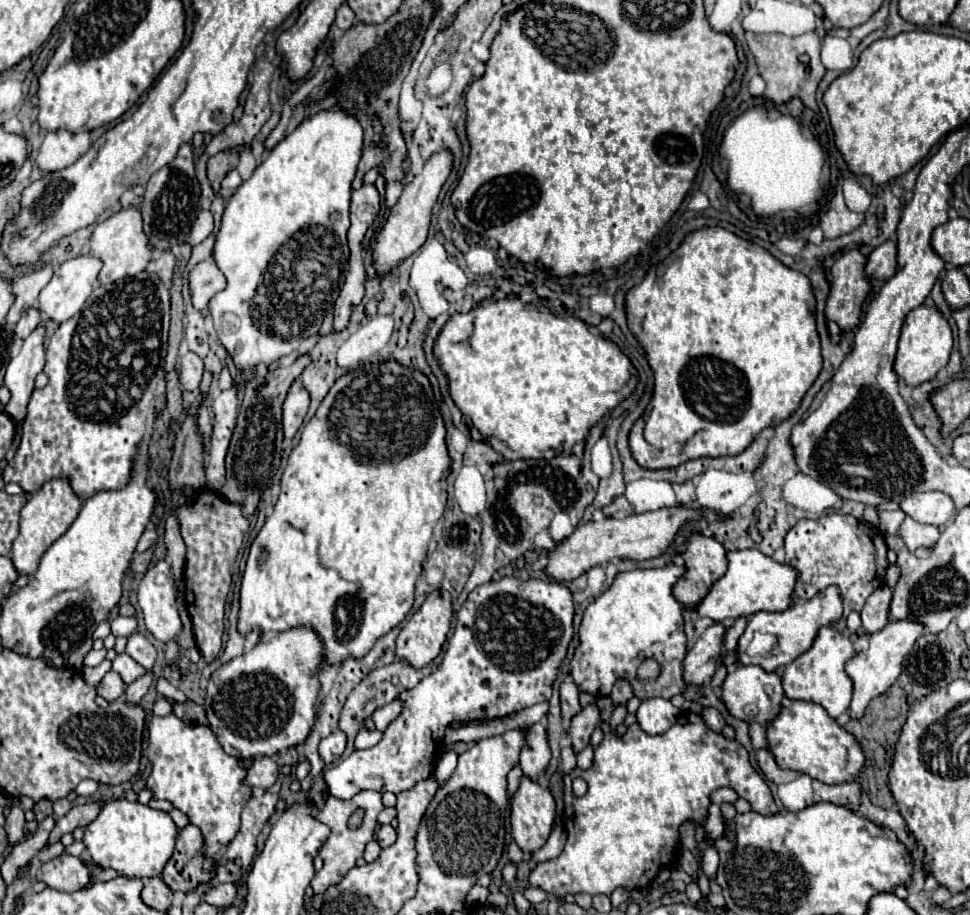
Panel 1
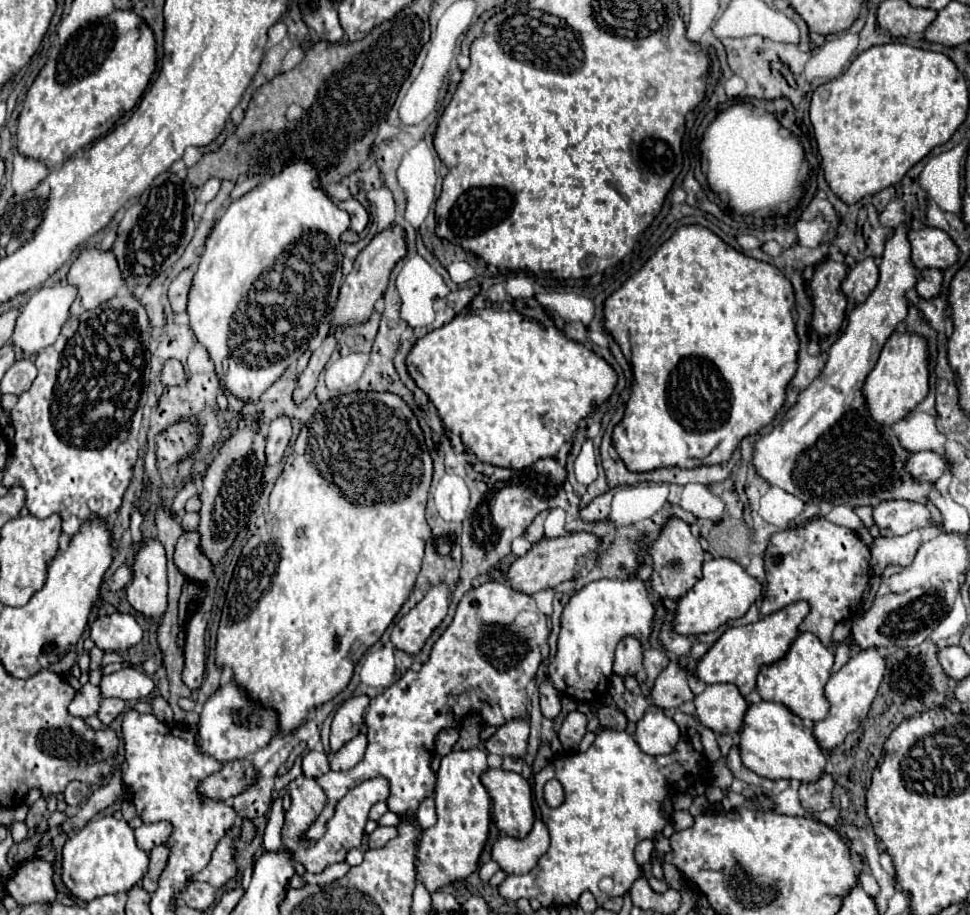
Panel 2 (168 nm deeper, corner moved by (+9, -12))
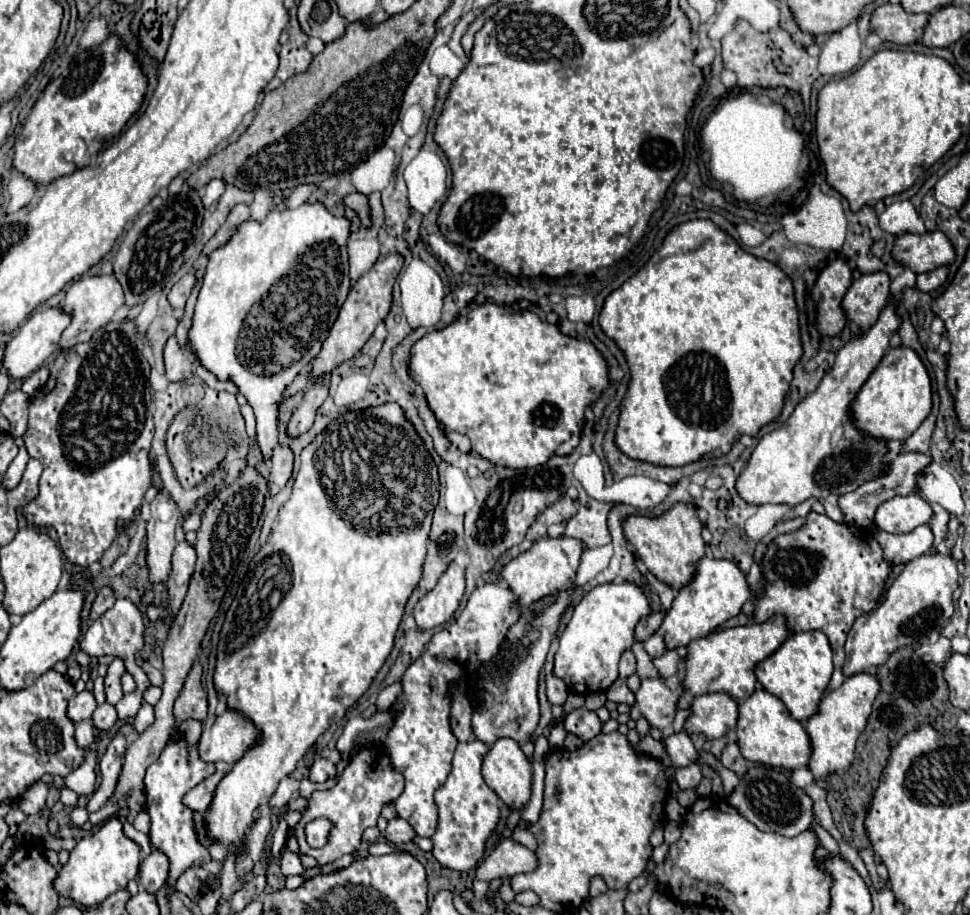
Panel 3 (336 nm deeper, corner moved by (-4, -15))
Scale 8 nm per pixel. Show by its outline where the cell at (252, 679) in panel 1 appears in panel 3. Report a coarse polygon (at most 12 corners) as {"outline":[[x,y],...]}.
{"outline":[[226,710],[198,742],[206,762],[238,762],[260,732]]}

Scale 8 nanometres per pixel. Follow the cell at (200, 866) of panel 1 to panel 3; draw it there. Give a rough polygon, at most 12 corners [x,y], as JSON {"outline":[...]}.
{"outline":[[152,852],[142,860],[140,882],[156,894],[170,868],[168,856]]}

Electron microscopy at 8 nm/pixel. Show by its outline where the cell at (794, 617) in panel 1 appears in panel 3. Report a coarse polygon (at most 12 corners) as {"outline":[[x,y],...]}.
{"outline":[[786,616],[688,644],[684,688],[748,700]]}

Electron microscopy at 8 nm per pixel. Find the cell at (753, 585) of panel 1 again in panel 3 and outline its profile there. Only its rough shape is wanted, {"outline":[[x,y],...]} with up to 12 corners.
{"outline":[[702,558],[658,634],[686,648],[742,612],[734,562]]}

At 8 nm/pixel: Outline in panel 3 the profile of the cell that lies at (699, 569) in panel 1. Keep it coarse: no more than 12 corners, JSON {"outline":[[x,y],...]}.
{"outline":[[696,510],[626,518],[624,534],[660,582],[690,584],[706,552]]}

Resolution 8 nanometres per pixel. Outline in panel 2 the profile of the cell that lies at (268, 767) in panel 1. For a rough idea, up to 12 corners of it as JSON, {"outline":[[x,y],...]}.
{"outline":[[227,761],[199,783],[205,799],[227,801],[257,779],[251,761]]}

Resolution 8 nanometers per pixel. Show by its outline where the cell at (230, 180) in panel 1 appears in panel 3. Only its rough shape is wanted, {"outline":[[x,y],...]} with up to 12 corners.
{"outline":[[214,178],[202,196],[208,210],[222,198],[224,180]]}

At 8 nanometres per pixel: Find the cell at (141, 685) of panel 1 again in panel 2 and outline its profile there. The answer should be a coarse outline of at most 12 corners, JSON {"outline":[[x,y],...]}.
{"outline":[[103,699],[97,717],[109,725],[123,711],[123,699]]}

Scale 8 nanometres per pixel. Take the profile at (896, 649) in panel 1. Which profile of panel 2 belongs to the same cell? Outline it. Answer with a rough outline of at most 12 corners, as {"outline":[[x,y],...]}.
{"outline":[[877,649],[853,653],[825,685],[829,713],[813,723],[833,751],[869,713],[885,673]]}

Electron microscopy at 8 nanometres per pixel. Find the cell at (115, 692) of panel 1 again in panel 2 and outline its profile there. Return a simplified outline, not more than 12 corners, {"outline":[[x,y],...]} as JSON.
{"outline":[[85,683],[69,703],[75,717],[95,715],[99,687]]}

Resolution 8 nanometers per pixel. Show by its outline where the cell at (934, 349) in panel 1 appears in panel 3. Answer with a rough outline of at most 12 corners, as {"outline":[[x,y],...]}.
{"outline":[[890,348],[852,404],[862,432],[906,440],[932,410],[920,356]]}

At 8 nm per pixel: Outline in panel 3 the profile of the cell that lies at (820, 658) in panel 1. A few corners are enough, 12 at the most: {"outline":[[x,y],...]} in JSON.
{"outline":[[818,630],[790,634],[756,678],[798,722],[818,712],[832,648]]}

